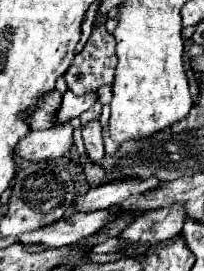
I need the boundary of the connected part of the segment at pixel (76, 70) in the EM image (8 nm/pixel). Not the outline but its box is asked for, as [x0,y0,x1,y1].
[65,18,115,94]

